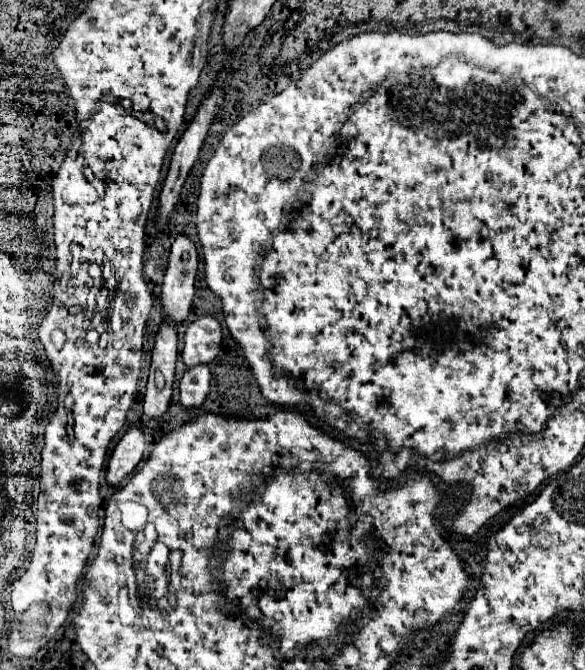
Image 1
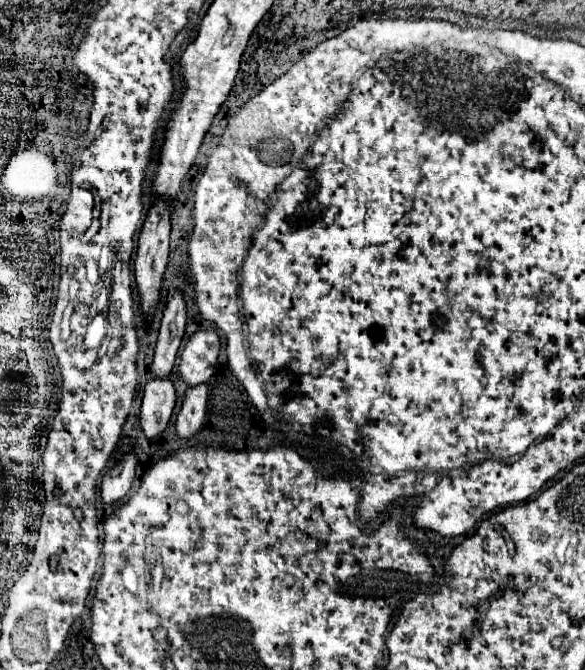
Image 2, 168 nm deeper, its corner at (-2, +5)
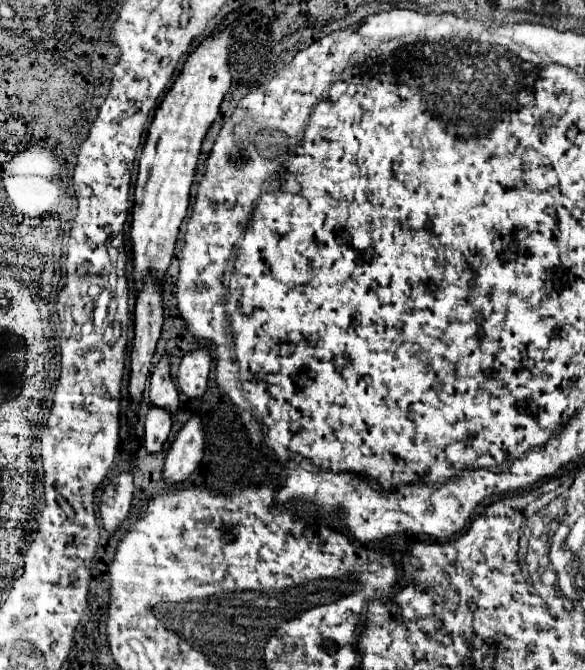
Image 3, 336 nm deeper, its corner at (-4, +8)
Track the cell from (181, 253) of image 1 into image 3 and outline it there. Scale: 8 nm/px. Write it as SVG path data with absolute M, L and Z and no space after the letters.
M164 353L150 375L150 403L174 413L180 405L176 385L170 377L170 355Z

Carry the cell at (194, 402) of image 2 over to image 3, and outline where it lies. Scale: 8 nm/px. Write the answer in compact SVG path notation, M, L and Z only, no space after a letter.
M192 413L166 453L164 477L174 483L186 481L198 467L202 455L204 455L202 419L200 413Z

